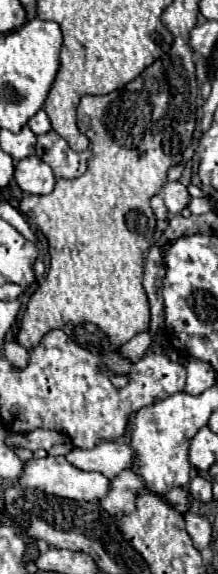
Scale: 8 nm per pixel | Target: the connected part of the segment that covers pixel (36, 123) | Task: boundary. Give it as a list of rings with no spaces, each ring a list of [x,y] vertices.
[[[41,109],[37,115],[33,115],[33,117],[29,119],[29,127],[31,127],[31,131],[33,131],[35,135],[43,135],[43,133],[51,131],[51,125],[49,125],[49,117],[47,117],[47,113]]]

